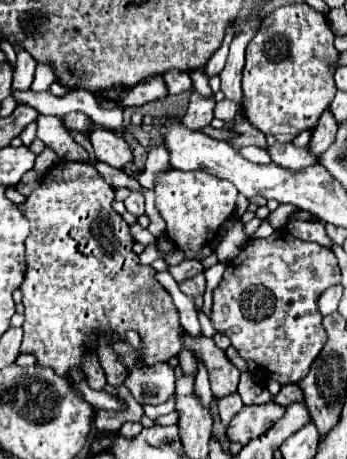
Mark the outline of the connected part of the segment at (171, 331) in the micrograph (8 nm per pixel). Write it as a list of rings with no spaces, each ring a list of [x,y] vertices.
[[[58,162],[50,172],[44,174],[44,182],[28,196],[26,204],[22,204],[22,212],[30,220],[32,232],[26,240],[26,278],[20,286],[24,294],[24,340],[22,352],[34,354],[36,362],[54,368],[58,374],[68,376],[72,366],[80,366],[82,356],[90,350],[90,346],[98,348],[98,338],[104,332],[112,332],[112,348],[120,354],[120,360],[126,368],[134,364],[136,352],[130,344],[122,342],[120,336],[128,330],[136,330],[142,336],[142,356],[146,364],[158,364],[162,360],[170,360],[182,348],[190,348],[196,358],[202,358],[210,384],[212,394],[216,398],[228,396],[236,392],[240,382],[240,370],[230,364],[224,350],[220,350],[210,338],[192,338],[184,336],[178,340],[178,310],[170,298],[170,294],[156,282],[152,266],[138,266],[138,256],[132,252],[134,238],[130,236],[130,228],[120,214],[112,210],[114,190],[110,184],[102,180],[96,170],[80,170],[80,162]]]

